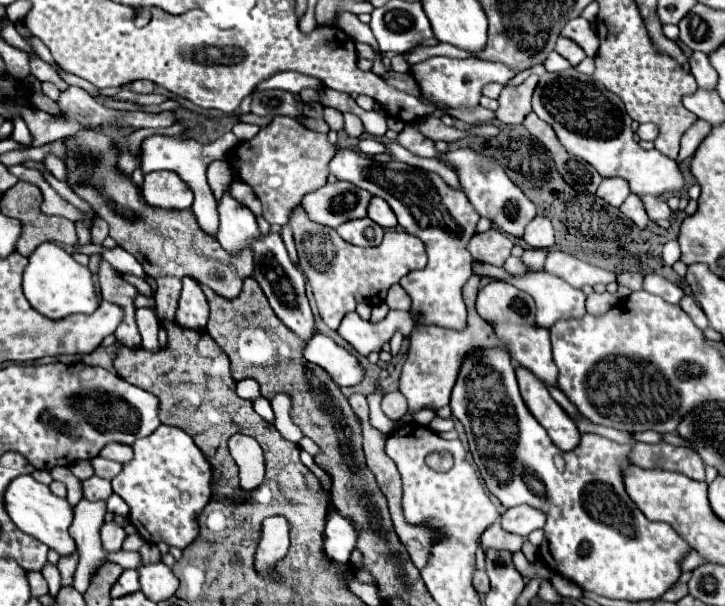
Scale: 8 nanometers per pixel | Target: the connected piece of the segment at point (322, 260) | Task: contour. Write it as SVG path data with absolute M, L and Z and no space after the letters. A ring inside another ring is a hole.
M301 204L291 210L289 226L299 252L299 266L311 284L319 314L331 330L337 330L343 314L353 312L359 302L367 302L371 306L381 304L393 284L411 270L419 270L427 264L423 242L405 232L387 230L379 246L359 248L345 242L335 228L313 222Z

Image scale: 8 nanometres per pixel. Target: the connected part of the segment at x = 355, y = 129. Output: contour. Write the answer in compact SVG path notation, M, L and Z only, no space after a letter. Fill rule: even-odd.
M345 114L345 130L349 136L359 138L363 134L363 124L355 114Z

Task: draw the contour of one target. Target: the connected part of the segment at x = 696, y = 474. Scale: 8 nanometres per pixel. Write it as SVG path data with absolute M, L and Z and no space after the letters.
M637 442L631 452L631 462L639 468L673 470L693 480L705 480L701 456L691 448L671 446L667 442L661 442L661 444Z

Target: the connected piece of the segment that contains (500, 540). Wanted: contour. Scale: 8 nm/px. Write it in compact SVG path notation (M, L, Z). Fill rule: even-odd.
M497 520L495 524L491 524L483 536L481 536L481 542L483 542L483 548L503 548L503 550L509 550L509 552L515 552L521 548L523 544L523 538L517 536L517 534L511 534L511 532L505 532L501 528L501 522Z

